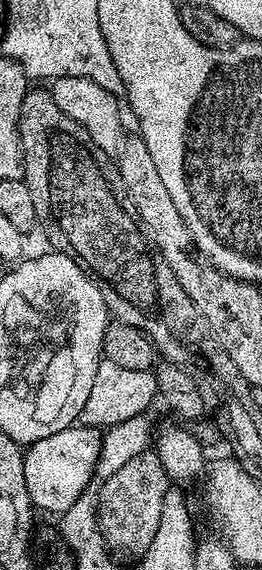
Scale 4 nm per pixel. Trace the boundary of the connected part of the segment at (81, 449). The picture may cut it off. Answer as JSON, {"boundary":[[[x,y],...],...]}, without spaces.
{"boundary":[[[72,426],[41,442],[33,442],[23,454],[25,484],[36,509],[62,514],[92,487],[91,475],[96,475],[99,466],[99,452],[104,437],[98,427]]]}

